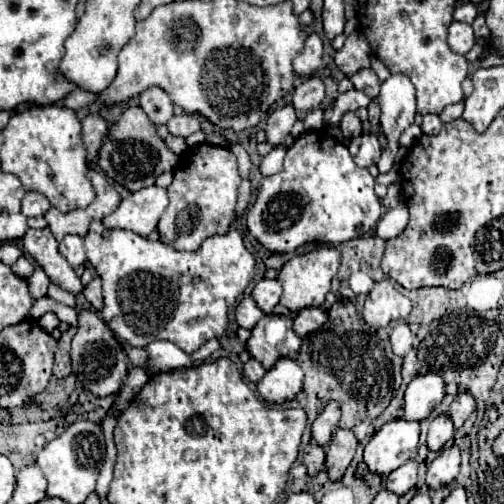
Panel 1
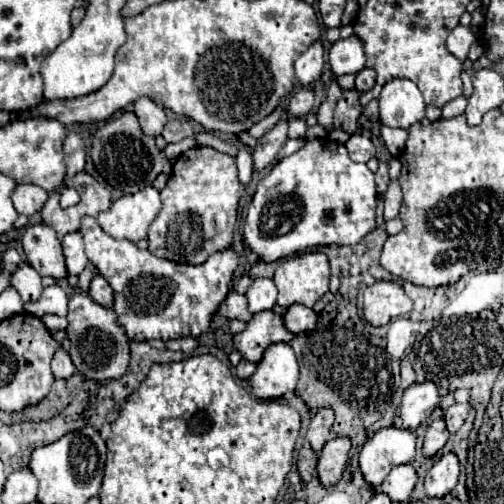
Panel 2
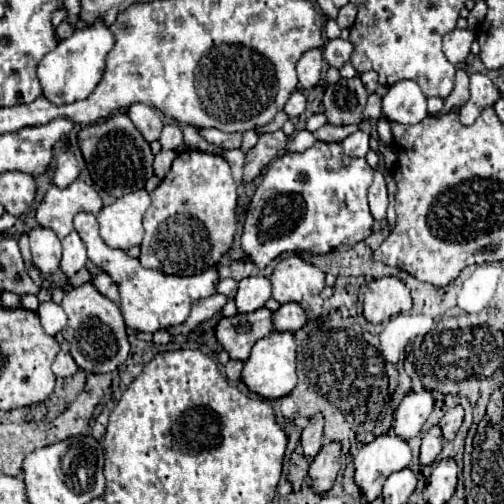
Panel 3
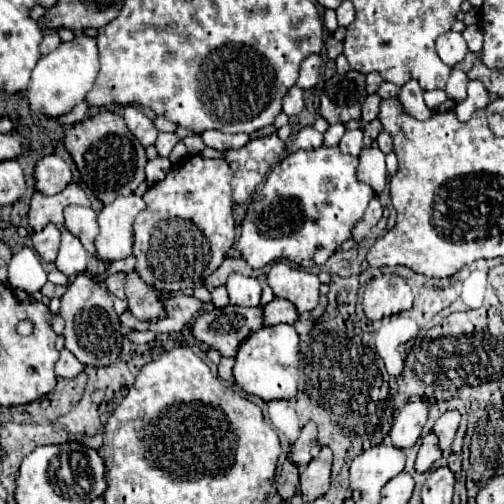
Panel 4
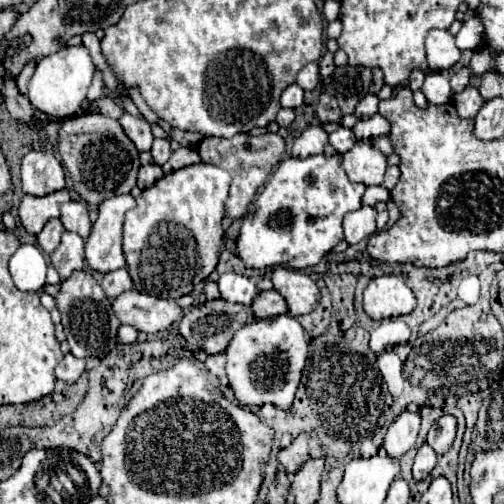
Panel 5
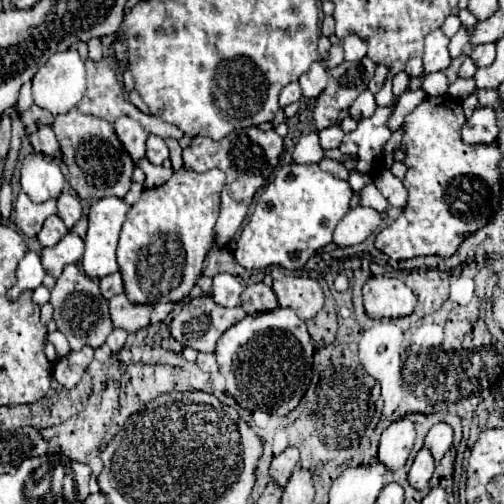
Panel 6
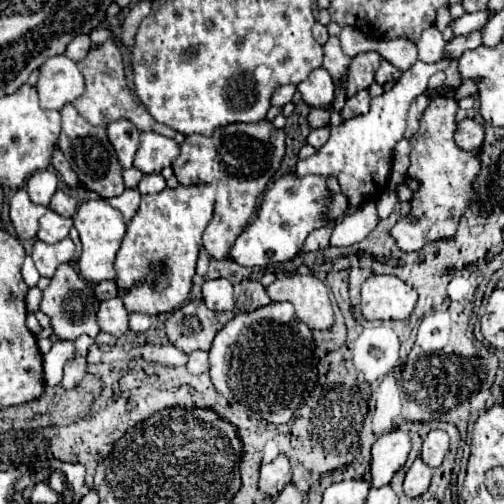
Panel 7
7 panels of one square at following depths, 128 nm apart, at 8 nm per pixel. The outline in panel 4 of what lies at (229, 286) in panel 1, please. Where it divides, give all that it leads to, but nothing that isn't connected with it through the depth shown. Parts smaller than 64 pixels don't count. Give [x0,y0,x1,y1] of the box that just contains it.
[64,206,164,322]

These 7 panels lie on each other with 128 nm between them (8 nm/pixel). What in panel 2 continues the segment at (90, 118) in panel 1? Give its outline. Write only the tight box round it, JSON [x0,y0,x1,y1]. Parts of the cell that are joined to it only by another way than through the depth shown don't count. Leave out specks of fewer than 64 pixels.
[64,132,86,178]

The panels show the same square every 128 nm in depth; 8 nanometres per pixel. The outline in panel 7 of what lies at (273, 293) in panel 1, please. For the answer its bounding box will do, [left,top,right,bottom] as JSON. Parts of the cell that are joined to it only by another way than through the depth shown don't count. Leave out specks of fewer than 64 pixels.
[202,278,234,312]

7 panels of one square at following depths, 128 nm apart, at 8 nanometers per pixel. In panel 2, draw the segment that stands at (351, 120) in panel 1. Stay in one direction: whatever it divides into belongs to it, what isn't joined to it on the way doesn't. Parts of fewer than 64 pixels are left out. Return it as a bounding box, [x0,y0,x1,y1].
[332,88,364,134]

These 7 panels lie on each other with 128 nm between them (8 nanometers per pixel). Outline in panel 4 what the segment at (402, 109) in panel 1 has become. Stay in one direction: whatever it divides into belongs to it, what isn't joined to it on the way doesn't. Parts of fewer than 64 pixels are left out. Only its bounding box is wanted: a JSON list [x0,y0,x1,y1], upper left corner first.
[352,80,434,242]

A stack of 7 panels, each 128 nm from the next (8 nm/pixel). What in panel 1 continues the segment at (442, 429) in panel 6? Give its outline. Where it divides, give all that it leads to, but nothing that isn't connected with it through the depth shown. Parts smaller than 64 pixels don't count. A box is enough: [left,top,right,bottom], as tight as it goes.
[448,392,476,428]

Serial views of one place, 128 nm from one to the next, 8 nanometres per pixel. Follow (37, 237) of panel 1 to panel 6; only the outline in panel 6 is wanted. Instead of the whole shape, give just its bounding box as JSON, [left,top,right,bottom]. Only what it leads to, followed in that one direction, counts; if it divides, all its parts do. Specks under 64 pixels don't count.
[38,216,68,246]

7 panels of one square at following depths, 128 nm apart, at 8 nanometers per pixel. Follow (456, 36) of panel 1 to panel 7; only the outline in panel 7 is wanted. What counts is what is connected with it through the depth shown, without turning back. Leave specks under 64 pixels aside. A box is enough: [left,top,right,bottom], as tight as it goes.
[416,26,444,62]

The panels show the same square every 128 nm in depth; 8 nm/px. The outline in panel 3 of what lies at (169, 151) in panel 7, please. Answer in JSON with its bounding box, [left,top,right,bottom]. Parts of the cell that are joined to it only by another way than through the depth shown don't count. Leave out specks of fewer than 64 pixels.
[158,124,182,150]

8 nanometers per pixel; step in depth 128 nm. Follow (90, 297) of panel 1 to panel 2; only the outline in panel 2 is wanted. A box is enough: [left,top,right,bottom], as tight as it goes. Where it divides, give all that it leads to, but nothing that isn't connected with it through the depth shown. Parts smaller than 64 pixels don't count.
[88,274,114,308]

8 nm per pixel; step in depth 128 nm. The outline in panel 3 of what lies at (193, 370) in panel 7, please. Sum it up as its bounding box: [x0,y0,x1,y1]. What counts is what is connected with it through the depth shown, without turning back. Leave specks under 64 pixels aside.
[224,360,244,382]

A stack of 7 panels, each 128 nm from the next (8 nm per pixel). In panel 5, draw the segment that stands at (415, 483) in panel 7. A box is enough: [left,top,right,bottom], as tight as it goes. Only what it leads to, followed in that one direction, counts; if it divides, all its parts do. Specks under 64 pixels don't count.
[412,442,436,480]

